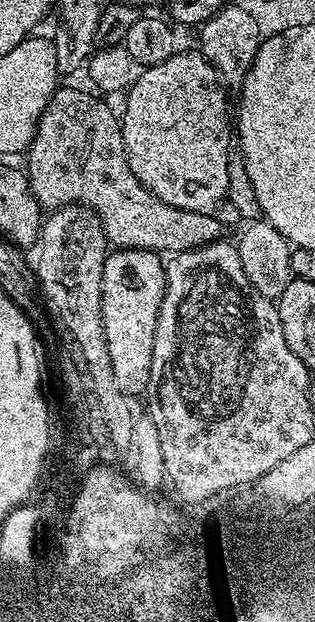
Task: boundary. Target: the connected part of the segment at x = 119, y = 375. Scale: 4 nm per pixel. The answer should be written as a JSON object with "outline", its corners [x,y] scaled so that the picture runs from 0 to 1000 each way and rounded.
{"outline":[[[463,399],[346,404],[321,450],[321,511],[346,556],[349,598],[400,633],[441,638],[467,632],[476,582],[489,576],[489,531],[521,477],[527,424],[498,407]]]}

